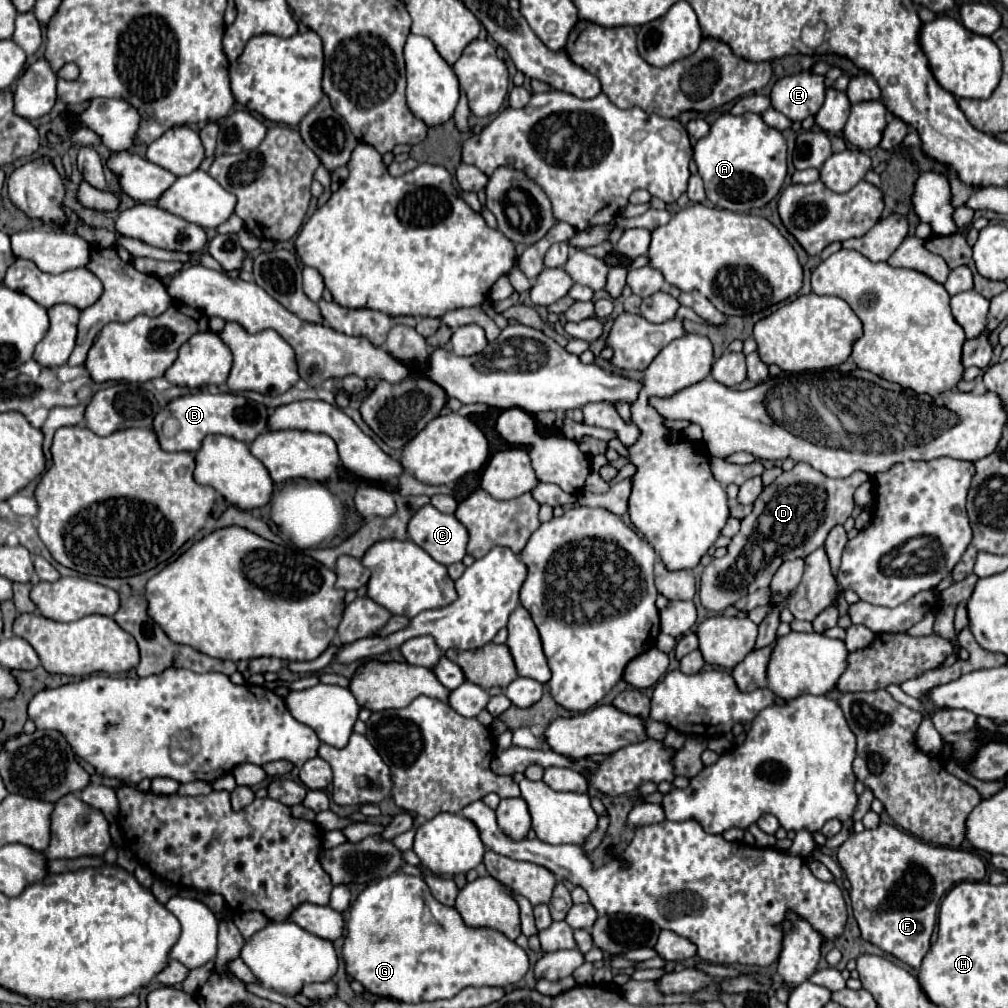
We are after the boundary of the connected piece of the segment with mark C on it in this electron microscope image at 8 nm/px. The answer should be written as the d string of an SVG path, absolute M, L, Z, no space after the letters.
M425 505L409 521L409 539L413 543L417 543L419 547L423 547L435 561L439 561L443 565L451 565L465 557L465 553L467 553L465 547L467 547L469 535L467 535L465 525L455 515L445 515L445 513L437 511L433 505Z

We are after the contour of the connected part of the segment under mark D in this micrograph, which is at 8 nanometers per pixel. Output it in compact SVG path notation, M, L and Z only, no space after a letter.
M795 463L791 471L781 473L769 487L761 491L753 503L753 511L741 521L739 533L731 539L727 555L713 559L701 579L701 605L707 611L723 611L741 597L763 589L773 579L779 565L787 559L805 559L819 549L835 525L843 525L853 511L855 489L871 477L857 471L843 479L831 479L809 463Z

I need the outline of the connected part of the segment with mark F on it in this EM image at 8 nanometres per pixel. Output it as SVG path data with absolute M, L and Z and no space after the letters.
M883 821L875 829L865 829L863 833L851 833L849 839L839 847L837 859L851 883L851 891L849 891L851 907L859 923L861 937L877 945L885 953L897 957L899 961L911 965L913 969L921 965L925 953L929 951L931 933L935 929L939 905L945 893L961 881L983 881L985 879L985 865L977 855L969 851L961 851L961 849L929 845Z

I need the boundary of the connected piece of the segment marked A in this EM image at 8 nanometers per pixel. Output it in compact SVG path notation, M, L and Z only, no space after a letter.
M721 115L707 137L695 145L695 163L705 181L707 199L721 209L749 213L773 201L787 175L787 143L781 131L763 123L761 115Z

